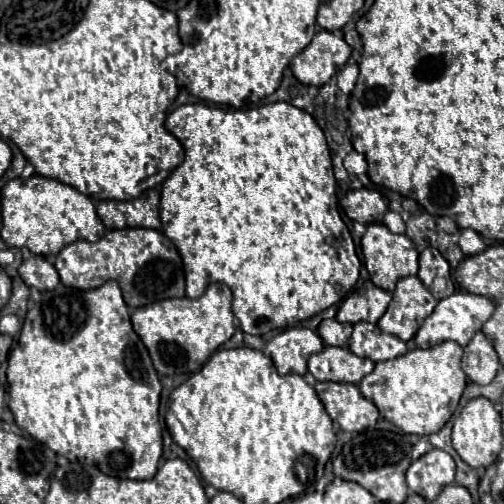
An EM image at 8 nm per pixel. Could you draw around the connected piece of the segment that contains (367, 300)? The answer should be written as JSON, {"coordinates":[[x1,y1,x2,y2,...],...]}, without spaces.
{"coordinates":[[365,282,361,288,347,294,347,298,339,304,337,320,341,324,357,324,357,322,373,322,377,324,379,318,385,314,391,302,391,292,377,288,373,282]]}

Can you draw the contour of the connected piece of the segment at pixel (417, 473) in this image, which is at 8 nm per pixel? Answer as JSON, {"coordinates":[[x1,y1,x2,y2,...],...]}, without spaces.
{"coordinates":[[433,448,415,460,407,470,409,490,423,496,427,502,435,500,443,486,455,482,455,462,445,450]]}

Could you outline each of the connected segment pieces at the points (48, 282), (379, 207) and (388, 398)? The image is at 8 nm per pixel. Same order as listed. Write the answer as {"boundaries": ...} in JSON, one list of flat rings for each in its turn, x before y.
{"boundaries":[[[31,256,19,266,19,276,27,286,37,288,39,292,53,290,59,284,59,274,55,266,43,256]],[[349,190,347,196,341,200,341,208,345,214,361,224,373,224,383,222,383,216,387,212,387,202,377,190]],[[443,342,427,350,415,348,399,358,377,362,375,370,359,382,359,390,405,434,425,436,439,432,457,410,467,386,467,376,461,370,461,354,463,348,457,342]]]}

